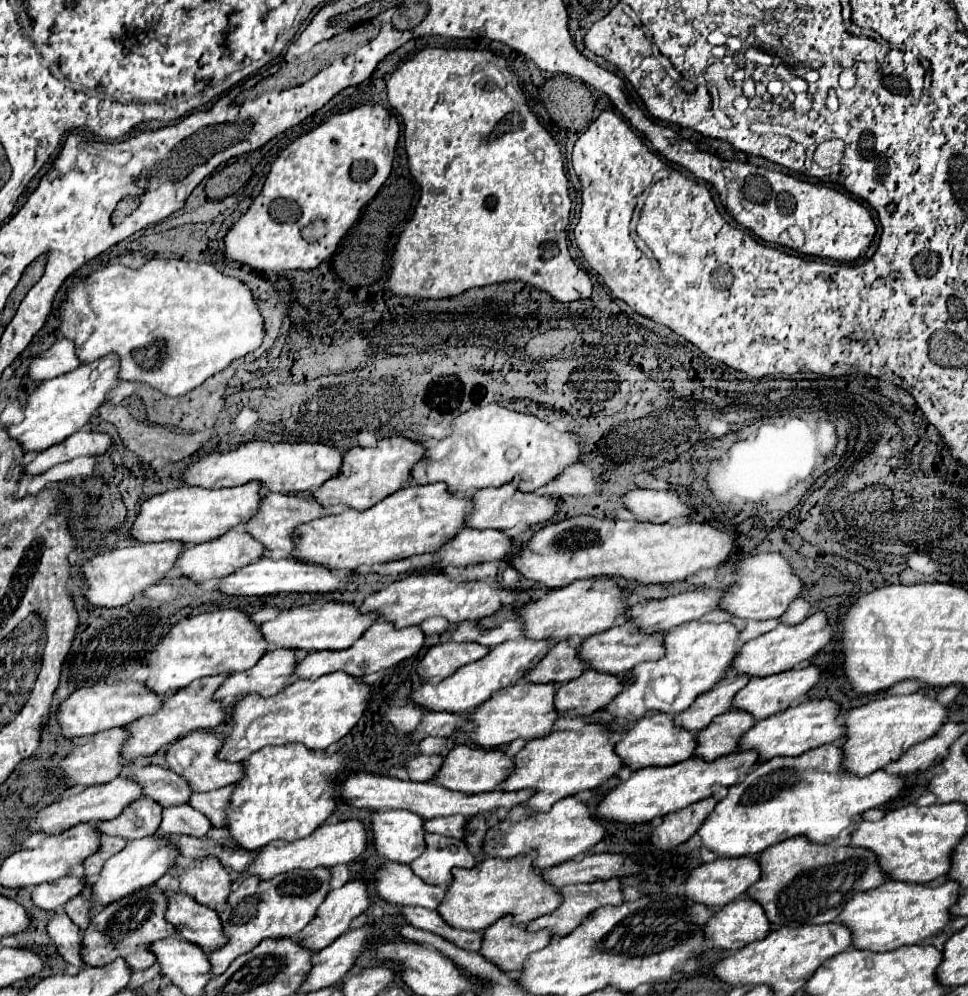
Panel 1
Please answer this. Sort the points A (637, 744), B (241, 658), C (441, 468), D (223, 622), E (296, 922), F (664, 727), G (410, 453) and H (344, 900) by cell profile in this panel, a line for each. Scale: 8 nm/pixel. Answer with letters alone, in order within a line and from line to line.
A F
B D
C
E
G
H

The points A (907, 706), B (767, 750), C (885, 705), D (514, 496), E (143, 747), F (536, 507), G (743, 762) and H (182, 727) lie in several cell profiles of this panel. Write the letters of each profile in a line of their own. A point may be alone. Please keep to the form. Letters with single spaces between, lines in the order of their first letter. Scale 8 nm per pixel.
A C
B
D F
E H
G

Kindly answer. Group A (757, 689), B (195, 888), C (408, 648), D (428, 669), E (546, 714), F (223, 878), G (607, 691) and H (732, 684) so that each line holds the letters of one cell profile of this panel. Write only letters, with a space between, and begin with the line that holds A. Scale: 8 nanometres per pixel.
A
B F
C
D
E
G
H

